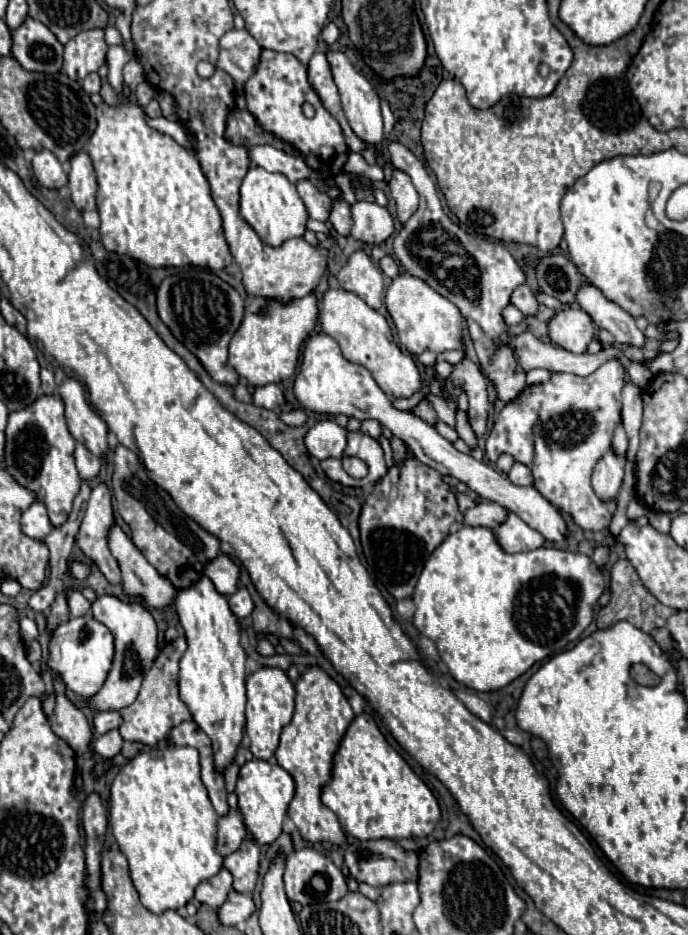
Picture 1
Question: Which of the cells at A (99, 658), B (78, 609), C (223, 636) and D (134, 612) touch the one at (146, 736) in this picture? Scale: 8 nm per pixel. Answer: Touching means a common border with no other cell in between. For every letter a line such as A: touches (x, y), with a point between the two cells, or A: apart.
A: apart
B: apart
C: touches (177, 678)
D: touches (141, 683)

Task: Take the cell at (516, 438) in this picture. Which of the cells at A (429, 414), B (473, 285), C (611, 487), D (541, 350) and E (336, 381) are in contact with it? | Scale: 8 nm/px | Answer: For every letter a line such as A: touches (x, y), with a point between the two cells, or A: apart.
A: apart
B: touches (517, 395)
C: touches (591, 479)
D: touches (589, 373)
E: touches (547, 499)

